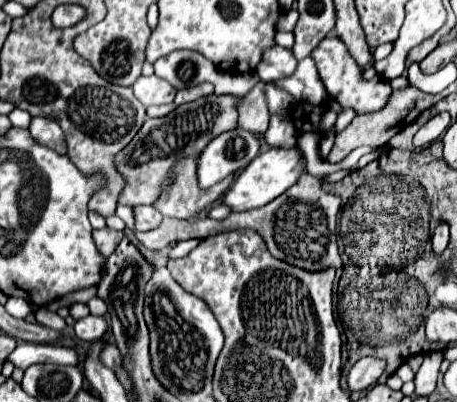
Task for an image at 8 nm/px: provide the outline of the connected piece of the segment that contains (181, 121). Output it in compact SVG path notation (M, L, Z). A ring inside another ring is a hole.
M209 94L201 96L189 104L177 106L163 118L149 118L135 134L133 142L117 154L117 170L127 176L127 186L121 192L119 204L139 206L139 204L155 204L159 196L173 184L173 168L183 158L199 158L205 146L227 130L235 130L239 126L239 104L241 96L233 94Z

